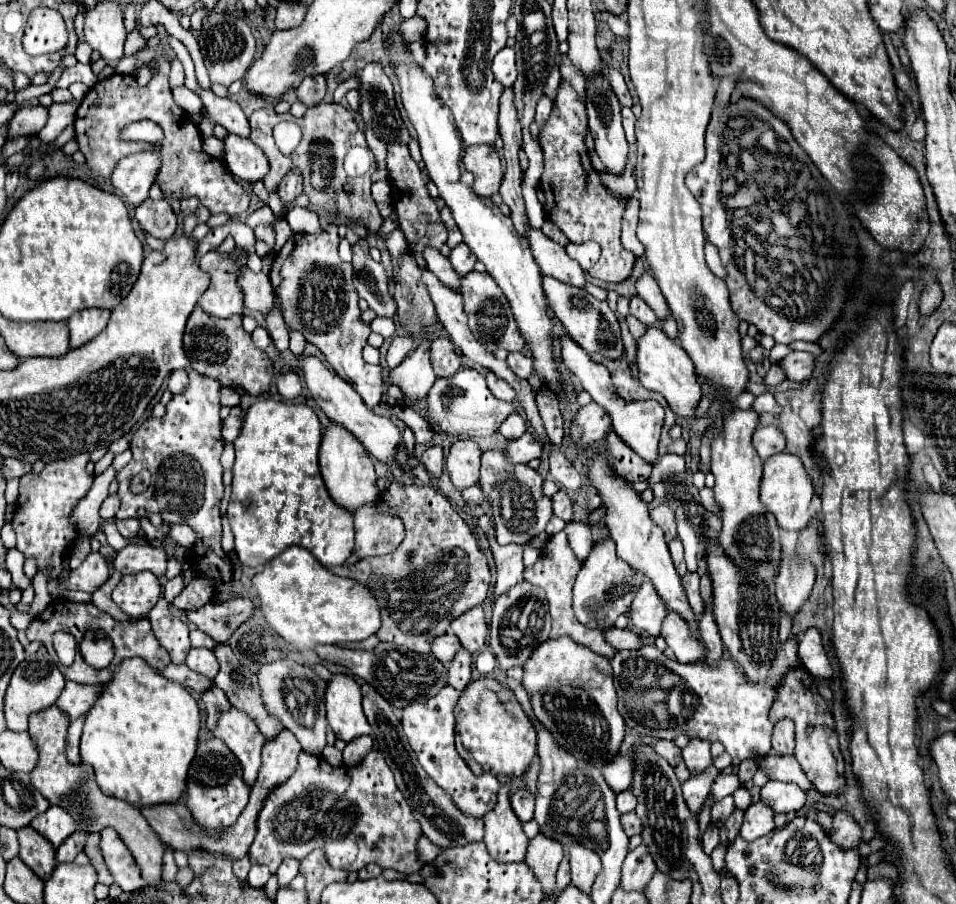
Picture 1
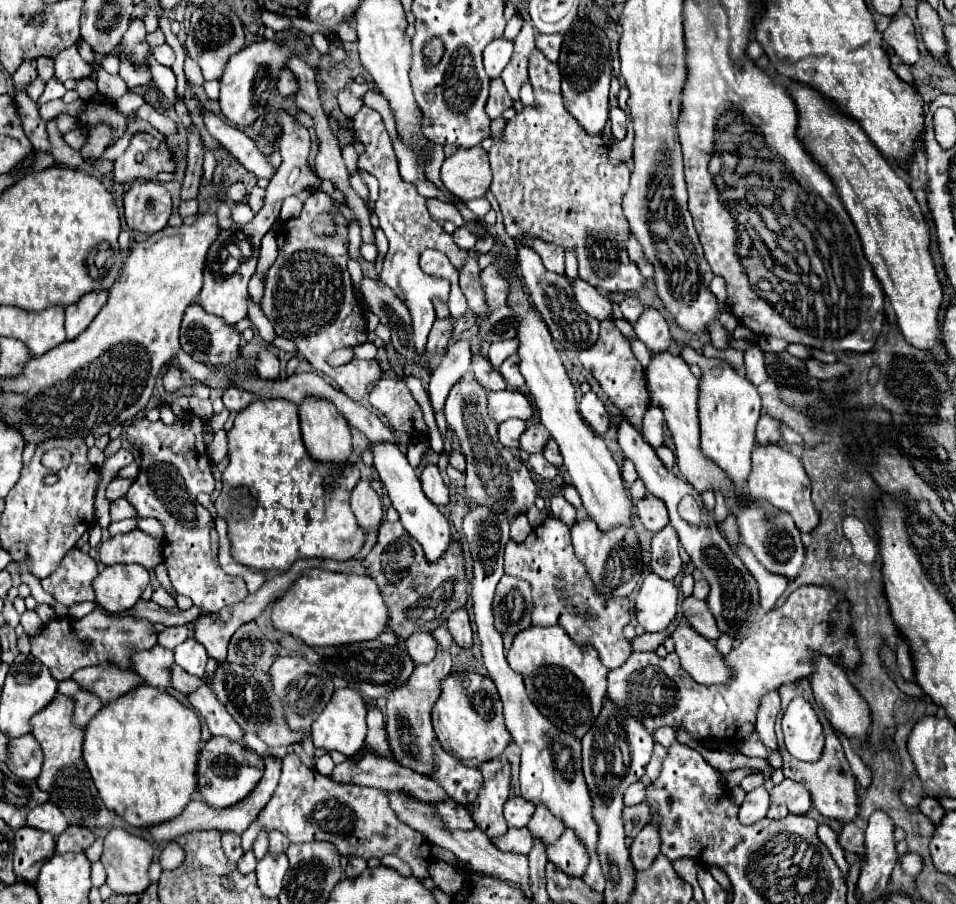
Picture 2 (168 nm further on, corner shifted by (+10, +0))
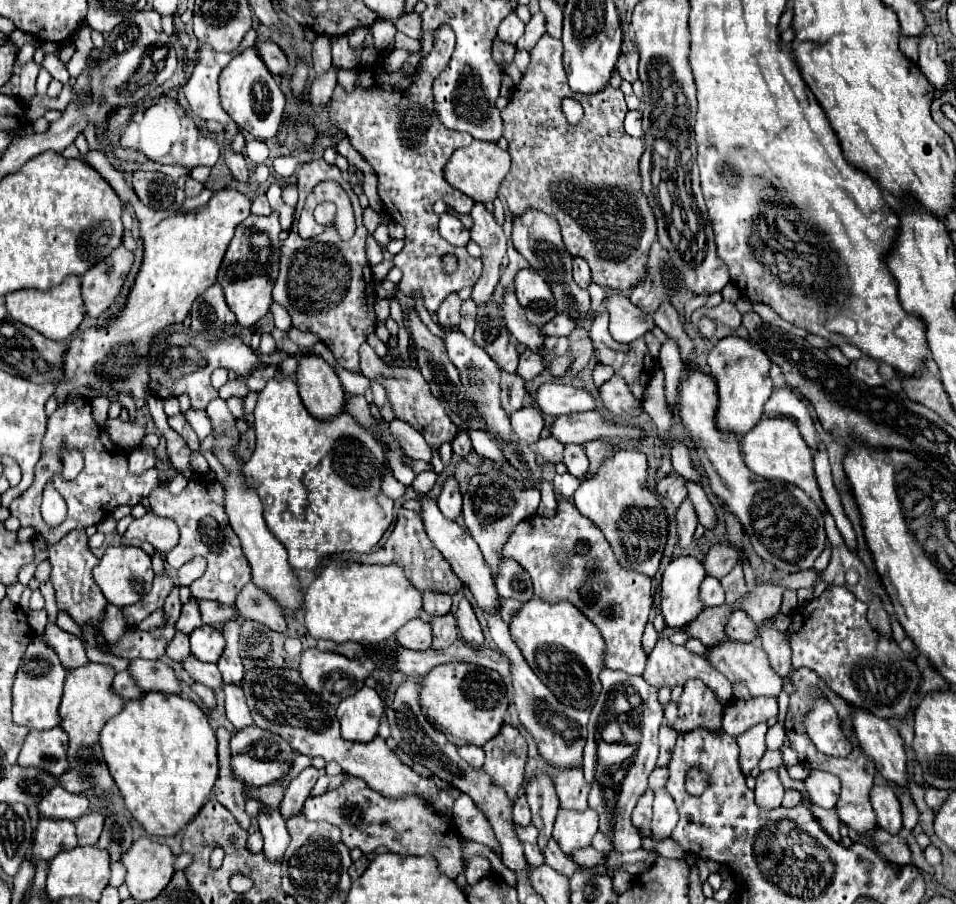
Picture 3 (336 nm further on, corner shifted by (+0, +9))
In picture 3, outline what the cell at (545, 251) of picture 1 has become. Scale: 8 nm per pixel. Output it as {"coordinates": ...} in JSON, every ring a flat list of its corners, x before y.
{"coordinates":[[609,296,605,298,605,308,609,310,611,322,609,330,617,342,629,344,635,338,651,332,655,328,653,314,641,312,627,296]]}

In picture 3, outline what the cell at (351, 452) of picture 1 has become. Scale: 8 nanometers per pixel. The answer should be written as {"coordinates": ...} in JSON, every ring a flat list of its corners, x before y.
{"coordinates":[[309,350,297,364,295,382,305,408,315,418,333,418,343,408,343,388,335,370,313,350]]}

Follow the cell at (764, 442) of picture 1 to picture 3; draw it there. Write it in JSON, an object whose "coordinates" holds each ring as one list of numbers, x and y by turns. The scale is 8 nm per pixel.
{"coordinates":[[775,388,771,398,765,404,767,418,789,418,799,426,799,432,805,444,811,450,817,450,817,434,813,430,813,420,807,406,789,390,789,388]]}

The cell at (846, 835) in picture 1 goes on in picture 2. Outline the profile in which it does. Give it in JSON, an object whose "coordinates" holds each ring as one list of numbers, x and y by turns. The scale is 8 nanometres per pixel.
{"coordinates":[[855,821,843,823,843,829,839,831,839,845,841,845,843,851,859,853,863,857,863,853,865,853,863,839,865,839,865,833,863,833,863,829]]}

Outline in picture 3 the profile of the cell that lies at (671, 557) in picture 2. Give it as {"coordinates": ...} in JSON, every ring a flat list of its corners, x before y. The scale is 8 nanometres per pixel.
{"coordinates":[[683,500,683,504,679,506,677,510,677,532,679,532,679,544,685,548,691,544,693,540,693,532,695,532,695,526,697,526,697,514,695,514,695,508,691,504,691,500]]}

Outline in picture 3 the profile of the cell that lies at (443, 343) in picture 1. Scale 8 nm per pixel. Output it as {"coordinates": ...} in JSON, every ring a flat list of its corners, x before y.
{"coordinates":[[453,292,441,302,441,306,437,310,439,324,441,326,457,326,459,324,459,310,461,310,461,298,457,292]]}

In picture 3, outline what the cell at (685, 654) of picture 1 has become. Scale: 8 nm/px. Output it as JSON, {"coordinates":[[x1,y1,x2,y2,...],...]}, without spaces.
{"coordinates":[[725,640,723,644,715,646,715,648,709,648,707,650,707,658,709,662,719,670,723,672,731,682,739,682,739,684,745,684,751,692,751,696,771,696,771,698,777,698,779,692,781,692,781,686,783,686,783,678,777,676,773,670,771,670,771,664,769,664,769,658,765,654,765,650,761,648,761,644,741,644,741,642,731,642,731,640]]}

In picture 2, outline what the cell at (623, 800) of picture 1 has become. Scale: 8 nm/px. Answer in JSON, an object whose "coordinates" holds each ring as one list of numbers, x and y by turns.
{"coordinates":[[641,781,629,785,627,791,625,791,625,795,623,795,623,801,625,801,625,807,643,803,643,801,645,801,645,785,643,785]]}

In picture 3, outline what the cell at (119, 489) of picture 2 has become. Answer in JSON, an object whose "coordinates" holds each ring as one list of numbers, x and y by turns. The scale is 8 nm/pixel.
{"coordinates":[[135,448,131,454,129,454,129,470,133,474,141,474,149,468,155,466,155,452,147,452,145,448]]}

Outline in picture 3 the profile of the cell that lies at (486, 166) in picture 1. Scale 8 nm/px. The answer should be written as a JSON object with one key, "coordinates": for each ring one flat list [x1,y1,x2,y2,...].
{"coordinates":[[473,140,471,146,457,148,453,152,449,162,445,164,445,180,453,188,471,196,475,202,485,204,485,202,495,200,495,196,499,192,499,184,509,172,509,164,511,164,511,158,509,158,507,150,501,150,495,142,477,142,477,140]]}

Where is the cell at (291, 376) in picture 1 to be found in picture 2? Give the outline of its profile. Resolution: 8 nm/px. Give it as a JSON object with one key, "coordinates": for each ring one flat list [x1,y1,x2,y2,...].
{"coordinates":[[261,351,257,357,257,373,265,381,275,381,281,375,281,363,271,351]]}

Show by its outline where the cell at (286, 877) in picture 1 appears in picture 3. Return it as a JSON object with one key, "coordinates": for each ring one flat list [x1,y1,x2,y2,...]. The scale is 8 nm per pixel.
{"coordinates":[[309,766,309,768,305,768,303,772,299,772,299,774,291,780,291,784,289,784,289,788,287,788,287,794,285,794,283,802,281,802,281,812,283,812,285,818,301,810,301,804,307,800,309,790,311,790,313,784,317,782,317,778,319,778,317,768]]}

